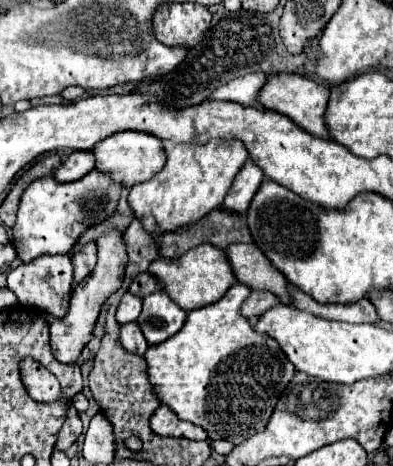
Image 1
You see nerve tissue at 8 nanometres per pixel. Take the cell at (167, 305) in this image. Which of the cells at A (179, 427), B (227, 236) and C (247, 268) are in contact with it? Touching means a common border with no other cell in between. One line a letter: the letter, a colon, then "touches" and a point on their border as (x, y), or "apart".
A: apart
B: apart
C: apart

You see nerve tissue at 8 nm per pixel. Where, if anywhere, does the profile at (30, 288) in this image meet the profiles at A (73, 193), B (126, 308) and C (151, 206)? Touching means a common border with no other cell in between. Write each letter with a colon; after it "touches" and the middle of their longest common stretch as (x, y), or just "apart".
A: touches (44, 255)
B: apart
C: apart

